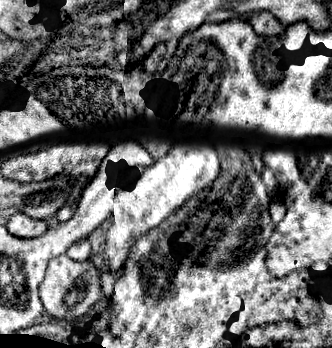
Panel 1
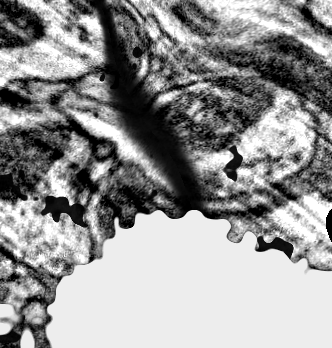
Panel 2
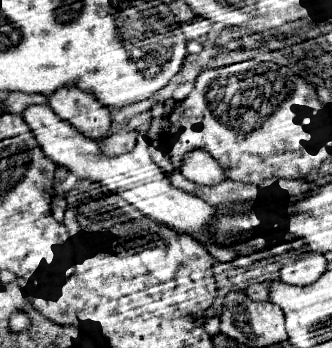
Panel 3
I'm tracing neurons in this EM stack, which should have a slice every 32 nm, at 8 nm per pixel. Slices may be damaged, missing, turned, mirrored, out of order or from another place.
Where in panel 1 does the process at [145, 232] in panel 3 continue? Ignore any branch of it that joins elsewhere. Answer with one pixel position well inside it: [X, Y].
[185, 299]

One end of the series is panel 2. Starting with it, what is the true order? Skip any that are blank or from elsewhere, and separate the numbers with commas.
2, 3, 1

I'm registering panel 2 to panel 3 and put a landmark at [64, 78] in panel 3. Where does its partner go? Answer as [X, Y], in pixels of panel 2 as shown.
[89, 66]

